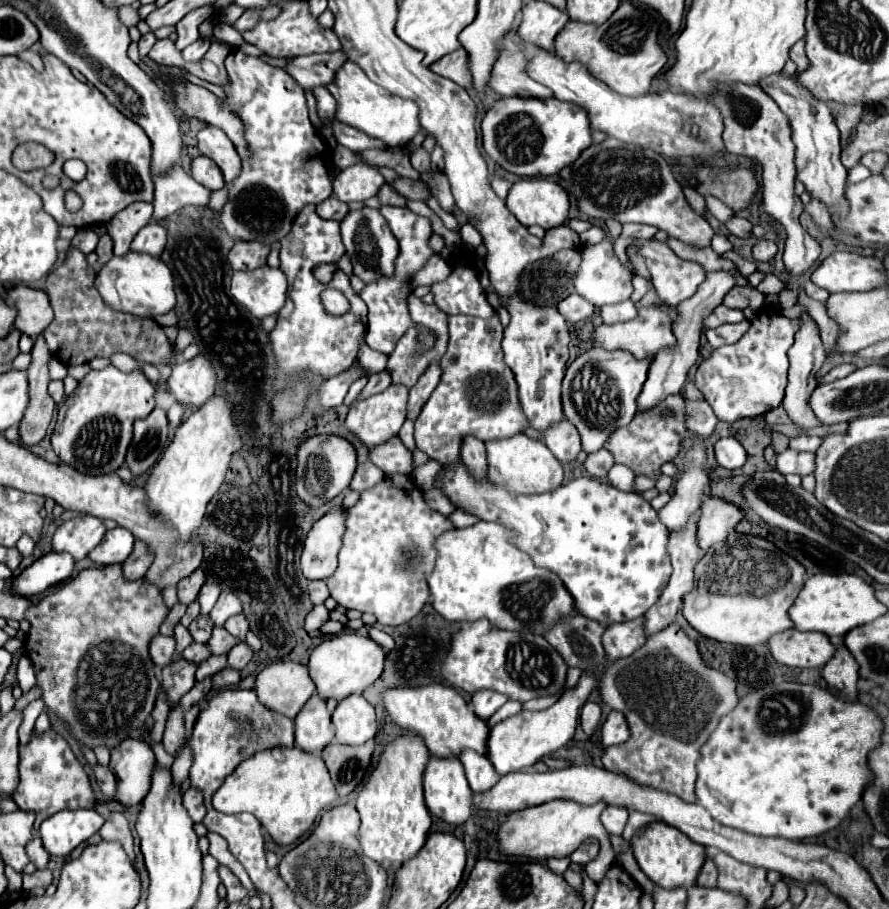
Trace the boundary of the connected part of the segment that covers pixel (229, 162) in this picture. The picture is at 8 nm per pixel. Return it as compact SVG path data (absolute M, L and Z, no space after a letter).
M211 125L203 127L197 133L197 147L199 147L201 155L213 159L219 165L227 183L231 179L235 179L235 175L239 175L241 157L239 157L235 145L231 143L231 139L225 135L223 129L211 127Z

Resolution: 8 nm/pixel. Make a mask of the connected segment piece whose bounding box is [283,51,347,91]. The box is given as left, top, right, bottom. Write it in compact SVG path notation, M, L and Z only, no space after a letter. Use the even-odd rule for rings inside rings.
M343 51L331 55L305 55L305 57L291 57L283 67L287 75L291 75L305 91L315 89L319 85L329 85L335 77L339 65L343 65L347 57Z

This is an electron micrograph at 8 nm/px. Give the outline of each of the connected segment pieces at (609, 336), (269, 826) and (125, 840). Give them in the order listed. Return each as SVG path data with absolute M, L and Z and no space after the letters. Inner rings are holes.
M647 307L647 311L639 311L637 317L631 321L615 323L615 325L599 325L591 333L591 341L593 341L593 345L601 345L607 351L623 349L623 351L629 351L631 355L635 355L637 359L651 359L653 361L661 349L667 349L667 347L673 349L677 339L673 335L673 329L671 329L667 315L663 315L663 311L655 311L655 307Z
M285 747L283 755L285 761L275 761L271 751L261 751L251 759L245 759L213 795L213 807L221 813L247 811L261 821L275 843L291 845L309 831L317 815L337 799L337 791L319 753Z
M111 811L111 815L107 817L103 829L99 831L99 835L107 841L107 839L115 839L119 843L123 843L123 849L129 853L131 861L135 859L133 855L133 835L131 835L131 829L129 829L129 823L125 819L123 813L119 811Z

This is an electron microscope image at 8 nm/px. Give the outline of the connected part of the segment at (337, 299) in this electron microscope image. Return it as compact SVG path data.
M325 289L325 291L321 293L321 299L323 299L325 309L327 309L331 315L343 315L343 313L349 309L349 301L343 297L341 291Z

